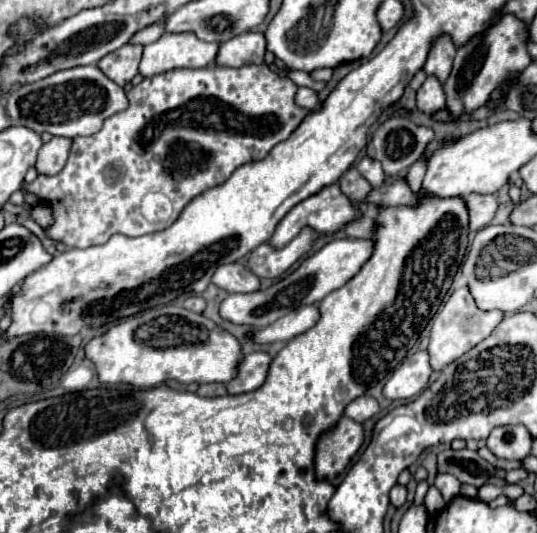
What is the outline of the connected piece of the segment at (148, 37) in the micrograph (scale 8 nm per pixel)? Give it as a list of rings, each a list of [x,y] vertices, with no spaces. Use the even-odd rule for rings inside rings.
[[[160,19],[160,21],[156,21],[156,23],[152,23],[152,25],[148,25],[148,27],[140,29],[138,33],[134,33],[134,35],[132,35],[132,39],[130,39],[128,43],[150,45],[150,43],[158,41],[164,33],[166,33],[166,29],[164,29],[164,19]]]

